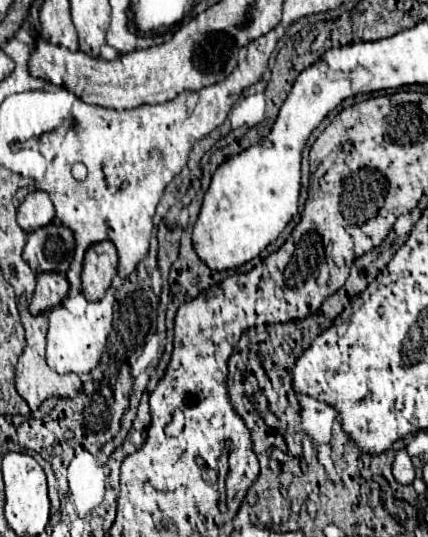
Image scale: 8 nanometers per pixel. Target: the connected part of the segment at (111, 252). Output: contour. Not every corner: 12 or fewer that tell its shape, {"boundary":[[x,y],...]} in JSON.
{"boundary":[[93,244],[83,262],[83,294],[103,298],[117,276],[117,250]]}

